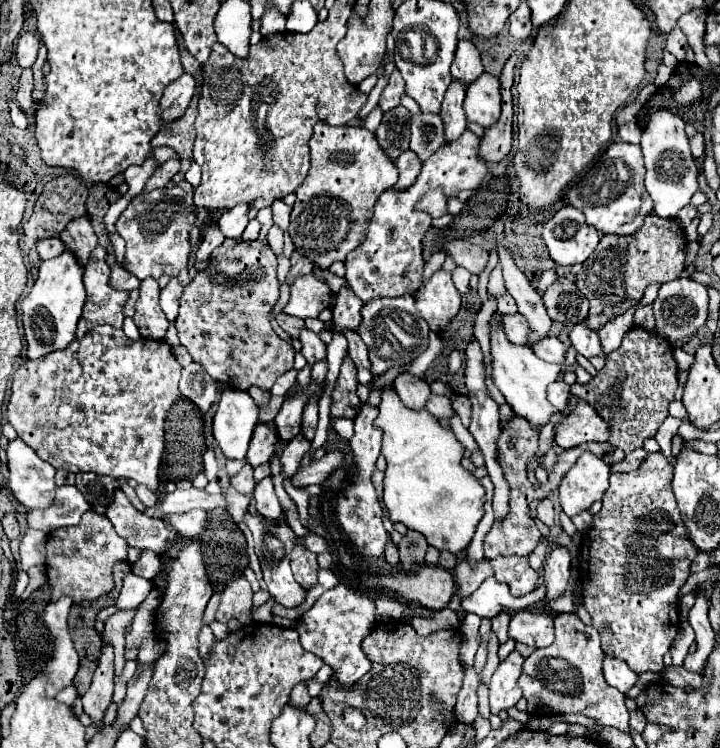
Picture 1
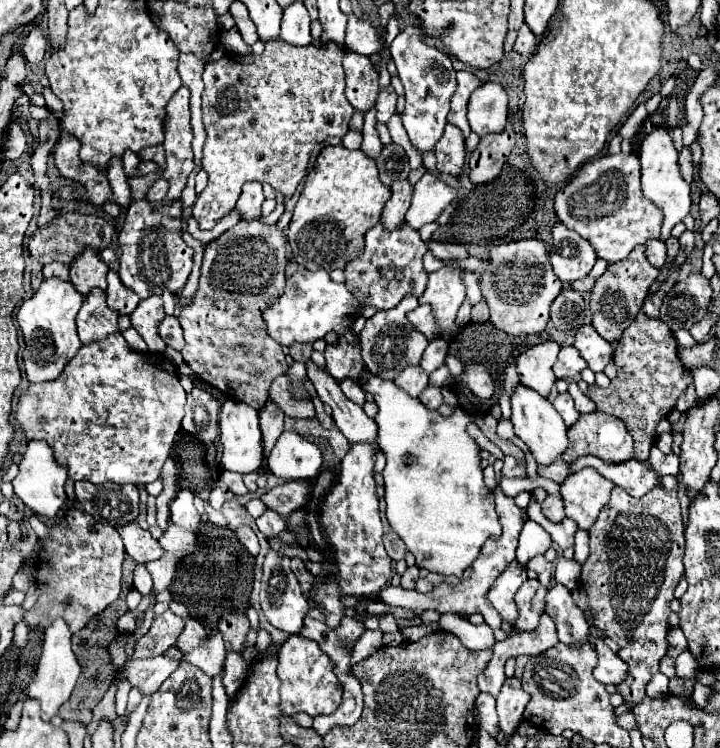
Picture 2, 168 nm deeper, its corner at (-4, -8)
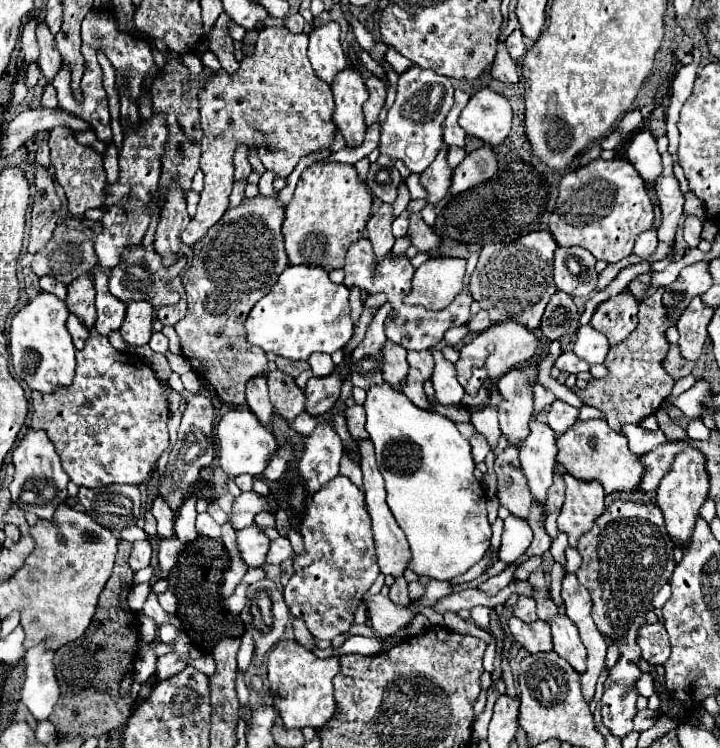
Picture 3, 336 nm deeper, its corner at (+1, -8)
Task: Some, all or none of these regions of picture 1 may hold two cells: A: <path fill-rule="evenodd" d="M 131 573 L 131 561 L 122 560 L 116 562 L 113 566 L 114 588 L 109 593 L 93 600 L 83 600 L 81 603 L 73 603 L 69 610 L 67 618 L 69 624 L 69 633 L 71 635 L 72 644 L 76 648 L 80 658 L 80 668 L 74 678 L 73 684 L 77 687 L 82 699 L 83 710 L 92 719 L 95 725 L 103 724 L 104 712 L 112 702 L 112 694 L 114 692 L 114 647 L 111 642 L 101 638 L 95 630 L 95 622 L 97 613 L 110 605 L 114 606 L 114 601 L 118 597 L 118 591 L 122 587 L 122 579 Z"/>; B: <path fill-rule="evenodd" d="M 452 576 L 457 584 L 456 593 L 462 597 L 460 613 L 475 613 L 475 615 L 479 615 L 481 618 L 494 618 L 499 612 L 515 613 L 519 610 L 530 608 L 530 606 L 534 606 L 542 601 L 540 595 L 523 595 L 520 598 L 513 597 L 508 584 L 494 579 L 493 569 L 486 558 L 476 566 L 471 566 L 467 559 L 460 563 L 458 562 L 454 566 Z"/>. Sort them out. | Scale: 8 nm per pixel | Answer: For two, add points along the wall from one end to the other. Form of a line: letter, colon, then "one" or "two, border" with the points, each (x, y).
A: two, border (104, 639), (99, 651), (97, 667), (92, 673), (89, 686), (81, 696)
B: two, border (492, 576), (487, 578), (469, 595), (462, 598)

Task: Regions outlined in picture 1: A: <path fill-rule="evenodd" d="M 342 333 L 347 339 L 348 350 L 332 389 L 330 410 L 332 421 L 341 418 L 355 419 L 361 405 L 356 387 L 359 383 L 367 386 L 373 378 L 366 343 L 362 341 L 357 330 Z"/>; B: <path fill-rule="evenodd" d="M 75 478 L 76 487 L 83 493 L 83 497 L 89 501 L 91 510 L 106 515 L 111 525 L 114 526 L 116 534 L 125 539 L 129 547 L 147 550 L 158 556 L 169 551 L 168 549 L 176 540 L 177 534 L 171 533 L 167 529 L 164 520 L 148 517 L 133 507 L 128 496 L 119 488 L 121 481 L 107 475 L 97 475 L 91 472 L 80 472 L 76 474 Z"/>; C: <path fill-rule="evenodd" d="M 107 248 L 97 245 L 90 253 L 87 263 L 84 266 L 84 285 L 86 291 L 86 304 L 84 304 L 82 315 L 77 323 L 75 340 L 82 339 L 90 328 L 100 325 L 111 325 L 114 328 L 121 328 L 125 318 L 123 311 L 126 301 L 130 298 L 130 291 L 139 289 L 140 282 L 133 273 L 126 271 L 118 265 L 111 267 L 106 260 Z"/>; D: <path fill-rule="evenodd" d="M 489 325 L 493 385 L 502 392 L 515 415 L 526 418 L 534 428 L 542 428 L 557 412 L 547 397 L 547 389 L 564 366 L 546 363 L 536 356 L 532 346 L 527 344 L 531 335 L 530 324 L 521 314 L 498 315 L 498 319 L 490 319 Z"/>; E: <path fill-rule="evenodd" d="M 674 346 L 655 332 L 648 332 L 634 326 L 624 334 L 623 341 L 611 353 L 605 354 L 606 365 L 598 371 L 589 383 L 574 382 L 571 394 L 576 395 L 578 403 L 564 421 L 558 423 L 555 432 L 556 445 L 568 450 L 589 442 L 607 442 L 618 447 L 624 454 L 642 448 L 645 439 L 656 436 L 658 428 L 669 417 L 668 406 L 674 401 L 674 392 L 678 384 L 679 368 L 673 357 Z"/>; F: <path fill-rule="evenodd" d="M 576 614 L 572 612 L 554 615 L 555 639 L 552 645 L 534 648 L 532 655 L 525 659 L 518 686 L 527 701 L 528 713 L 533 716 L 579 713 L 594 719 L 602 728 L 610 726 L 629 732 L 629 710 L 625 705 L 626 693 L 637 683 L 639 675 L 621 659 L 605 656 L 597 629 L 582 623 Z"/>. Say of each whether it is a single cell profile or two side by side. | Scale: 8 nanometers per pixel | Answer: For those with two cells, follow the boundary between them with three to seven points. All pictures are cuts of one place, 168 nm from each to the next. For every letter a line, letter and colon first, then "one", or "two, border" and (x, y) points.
A: two, border (348, 353), (348, 356), (355, 365), (356, 377), (359, 382)
B: two, border (119, 488), (110, 497), (103, 513)
C: two, border (111, 268), (109, 283), (118, 290), (128, 292)
D: two, border (503, 315), (501, 322), (505, 335), (514, 343), (526, 344)
E: two, border (579, 399), (585, 400), (609, 427), (607, 442)
F: two, border (605, 656), (602, 662), (602, 676), (609, 684), (620, 689), (625, 694)

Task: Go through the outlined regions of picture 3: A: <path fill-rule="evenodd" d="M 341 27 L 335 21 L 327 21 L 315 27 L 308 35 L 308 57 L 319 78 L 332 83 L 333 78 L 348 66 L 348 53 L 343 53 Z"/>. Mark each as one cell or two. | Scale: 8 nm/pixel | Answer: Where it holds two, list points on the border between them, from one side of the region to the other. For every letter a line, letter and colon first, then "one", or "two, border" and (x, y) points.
A: one

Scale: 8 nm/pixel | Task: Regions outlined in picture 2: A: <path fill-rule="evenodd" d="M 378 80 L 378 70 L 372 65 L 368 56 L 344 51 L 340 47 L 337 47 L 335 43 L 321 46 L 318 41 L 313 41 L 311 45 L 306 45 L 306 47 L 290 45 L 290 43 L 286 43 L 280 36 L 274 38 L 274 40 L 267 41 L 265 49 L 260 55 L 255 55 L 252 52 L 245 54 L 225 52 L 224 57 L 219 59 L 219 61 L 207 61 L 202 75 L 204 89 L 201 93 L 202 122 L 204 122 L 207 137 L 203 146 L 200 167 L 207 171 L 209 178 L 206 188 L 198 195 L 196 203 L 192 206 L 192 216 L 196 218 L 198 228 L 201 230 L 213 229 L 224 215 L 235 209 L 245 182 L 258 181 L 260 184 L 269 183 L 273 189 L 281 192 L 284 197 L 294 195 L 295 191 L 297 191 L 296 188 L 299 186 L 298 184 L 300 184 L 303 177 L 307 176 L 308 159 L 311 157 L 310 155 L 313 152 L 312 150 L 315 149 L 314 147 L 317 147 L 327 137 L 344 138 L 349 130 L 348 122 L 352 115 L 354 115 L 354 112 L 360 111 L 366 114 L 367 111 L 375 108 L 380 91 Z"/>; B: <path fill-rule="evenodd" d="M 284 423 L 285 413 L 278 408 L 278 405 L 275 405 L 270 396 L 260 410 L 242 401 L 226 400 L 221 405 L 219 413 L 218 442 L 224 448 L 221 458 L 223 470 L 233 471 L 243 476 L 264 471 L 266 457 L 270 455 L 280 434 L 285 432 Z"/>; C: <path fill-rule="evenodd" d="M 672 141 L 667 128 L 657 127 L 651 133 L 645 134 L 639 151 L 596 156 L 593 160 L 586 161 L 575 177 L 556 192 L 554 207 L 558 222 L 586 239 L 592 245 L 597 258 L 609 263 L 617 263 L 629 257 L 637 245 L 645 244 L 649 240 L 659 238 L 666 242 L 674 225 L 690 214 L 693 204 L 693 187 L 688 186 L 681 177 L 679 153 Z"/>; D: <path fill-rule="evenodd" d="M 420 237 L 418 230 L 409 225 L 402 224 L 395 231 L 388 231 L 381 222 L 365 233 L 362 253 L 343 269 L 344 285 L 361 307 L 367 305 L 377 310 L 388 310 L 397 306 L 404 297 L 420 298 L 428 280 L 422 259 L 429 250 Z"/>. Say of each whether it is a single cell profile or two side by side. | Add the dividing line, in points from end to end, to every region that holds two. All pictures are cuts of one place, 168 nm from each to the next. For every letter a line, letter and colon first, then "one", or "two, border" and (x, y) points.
A: two, border (345, 51), (341, 61), (345, 83), (344, 96), (355, 111)
B: two, border (259, 410), (258, 425), (263, 452), (266, 456)
C: two, border (636, 151), (635, 153), (640, 165), (641, 191), (662, 213), (659, 237)
D: one

